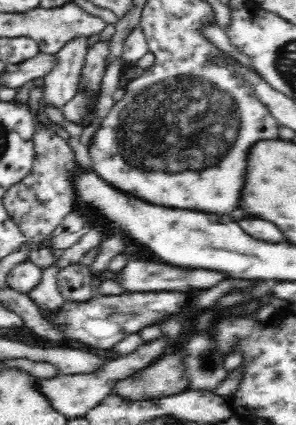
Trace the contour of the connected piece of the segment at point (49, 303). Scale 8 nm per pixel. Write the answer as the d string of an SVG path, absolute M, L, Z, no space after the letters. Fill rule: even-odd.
M56 263L42 269L41 282L28 294L42 311L59 312L61 304L66 301L62 297L57 284L56 276L59 271Z

